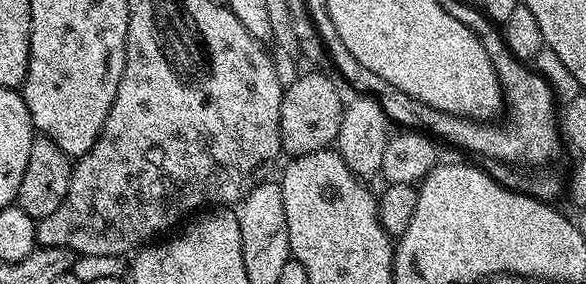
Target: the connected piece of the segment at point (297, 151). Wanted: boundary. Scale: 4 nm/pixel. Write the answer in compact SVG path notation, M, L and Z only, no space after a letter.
M301 72L294 83L284 87L281 92L279 108L279 136L281 149L287 155L298 158L311 152L328 150L337 141L343 97L337 86L325 72Z

